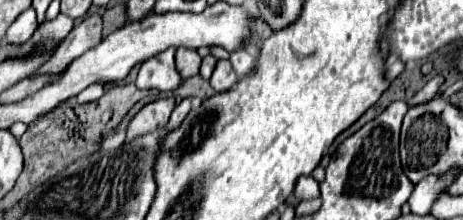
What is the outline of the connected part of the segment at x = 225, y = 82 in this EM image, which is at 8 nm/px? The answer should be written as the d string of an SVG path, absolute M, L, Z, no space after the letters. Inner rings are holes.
M218 61L212 77L210 77L210 83L214 87L216 93L224 93L228 89L232 89L232 85L236 85L240 81L240 77L234 73L230 61Z

